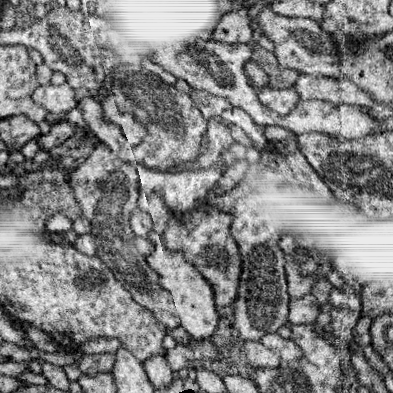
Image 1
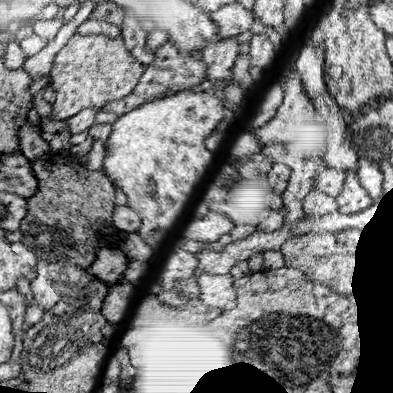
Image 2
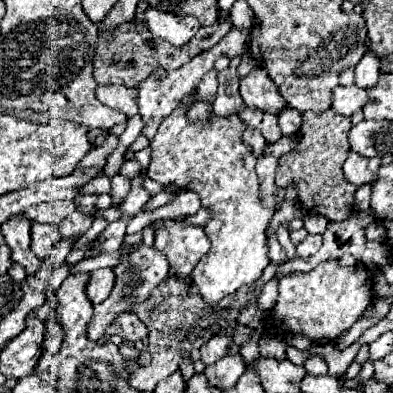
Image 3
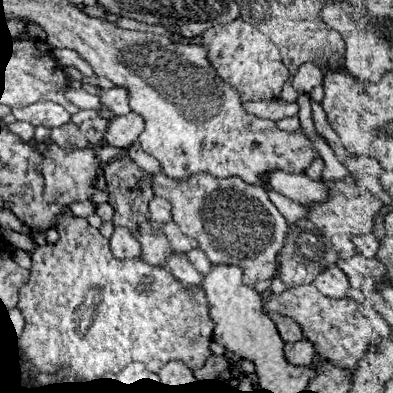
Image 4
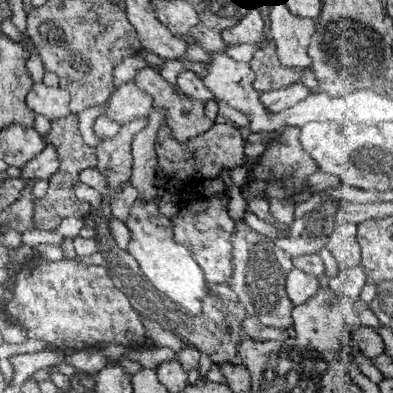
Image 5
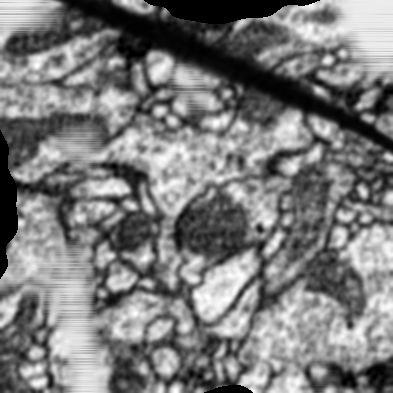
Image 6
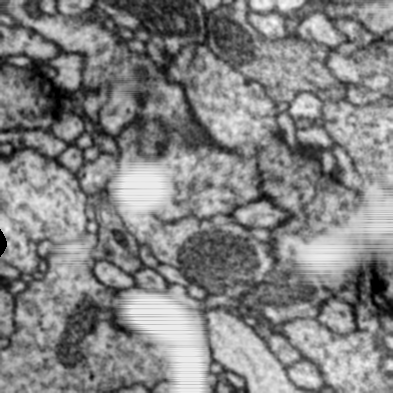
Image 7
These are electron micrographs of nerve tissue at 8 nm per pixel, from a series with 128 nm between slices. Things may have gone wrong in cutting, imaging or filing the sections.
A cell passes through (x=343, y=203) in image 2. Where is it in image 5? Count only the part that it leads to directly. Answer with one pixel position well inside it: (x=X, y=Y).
(x=355, y=279)

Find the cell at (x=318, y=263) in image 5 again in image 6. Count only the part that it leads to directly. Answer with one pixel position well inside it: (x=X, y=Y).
(x=104, y=254)

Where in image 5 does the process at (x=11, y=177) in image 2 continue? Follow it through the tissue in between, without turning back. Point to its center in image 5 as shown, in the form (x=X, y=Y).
(x=44, y=165)

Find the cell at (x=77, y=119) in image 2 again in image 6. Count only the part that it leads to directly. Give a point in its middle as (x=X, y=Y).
(x=340, y=235)

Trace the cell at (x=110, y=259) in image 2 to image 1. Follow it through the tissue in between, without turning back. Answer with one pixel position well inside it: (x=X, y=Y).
(x=184, y=192)

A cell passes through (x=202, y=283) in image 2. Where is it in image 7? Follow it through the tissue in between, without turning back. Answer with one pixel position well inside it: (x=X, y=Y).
(x=306, y=106)

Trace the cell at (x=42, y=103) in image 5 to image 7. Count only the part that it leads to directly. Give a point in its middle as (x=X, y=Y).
(x=66, y=126)

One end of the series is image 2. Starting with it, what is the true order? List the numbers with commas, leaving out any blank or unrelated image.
2, 3, 5, 1, 6, 4, 7

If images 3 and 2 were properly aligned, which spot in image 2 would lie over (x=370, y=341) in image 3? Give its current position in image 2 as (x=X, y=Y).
(x=62, y=20)

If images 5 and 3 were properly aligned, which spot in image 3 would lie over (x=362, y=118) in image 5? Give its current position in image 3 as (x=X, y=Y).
(x=35, y=121)

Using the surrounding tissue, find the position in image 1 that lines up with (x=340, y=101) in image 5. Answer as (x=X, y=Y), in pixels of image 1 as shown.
(x=334, y=113)

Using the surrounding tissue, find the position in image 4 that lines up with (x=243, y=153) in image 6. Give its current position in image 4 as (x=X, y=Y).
(x=207, y=145)

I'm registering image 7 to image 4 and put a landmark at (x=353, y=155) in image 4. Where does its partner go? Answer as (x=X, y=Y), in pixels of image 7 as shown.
(x=354, y=171)

